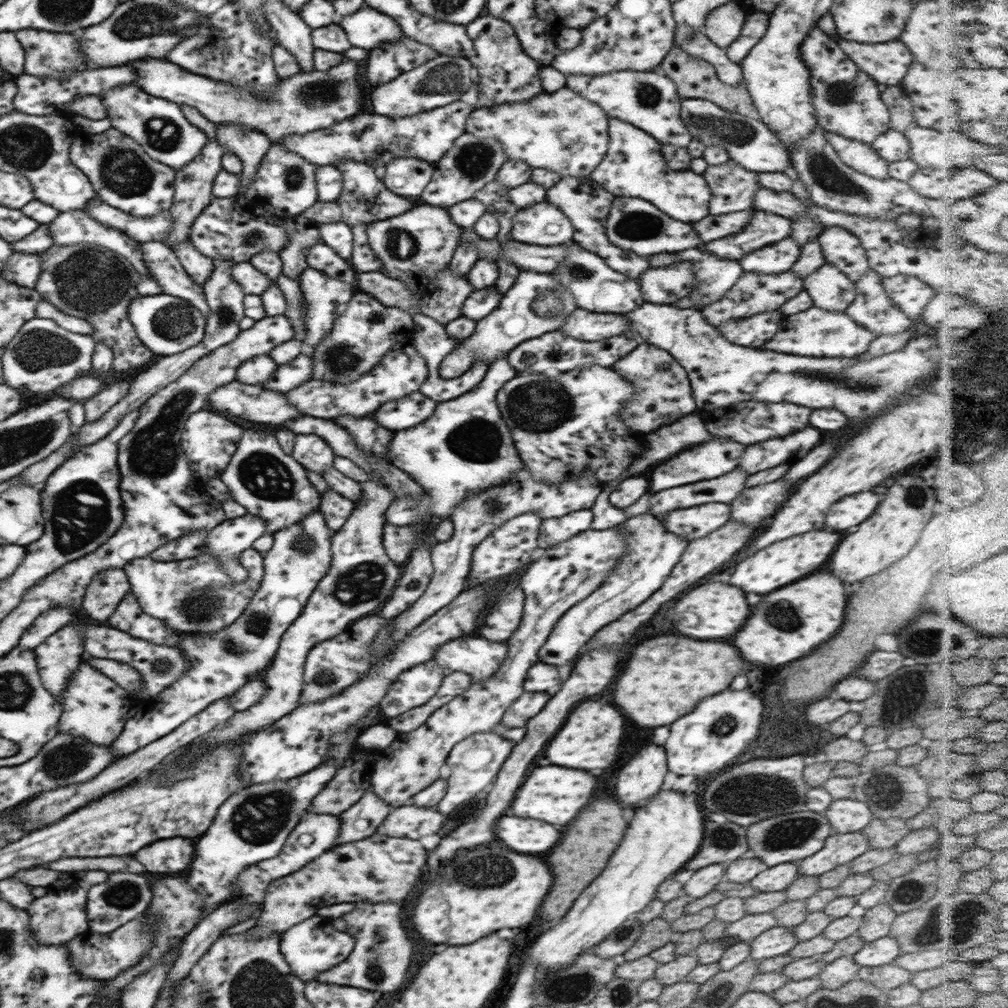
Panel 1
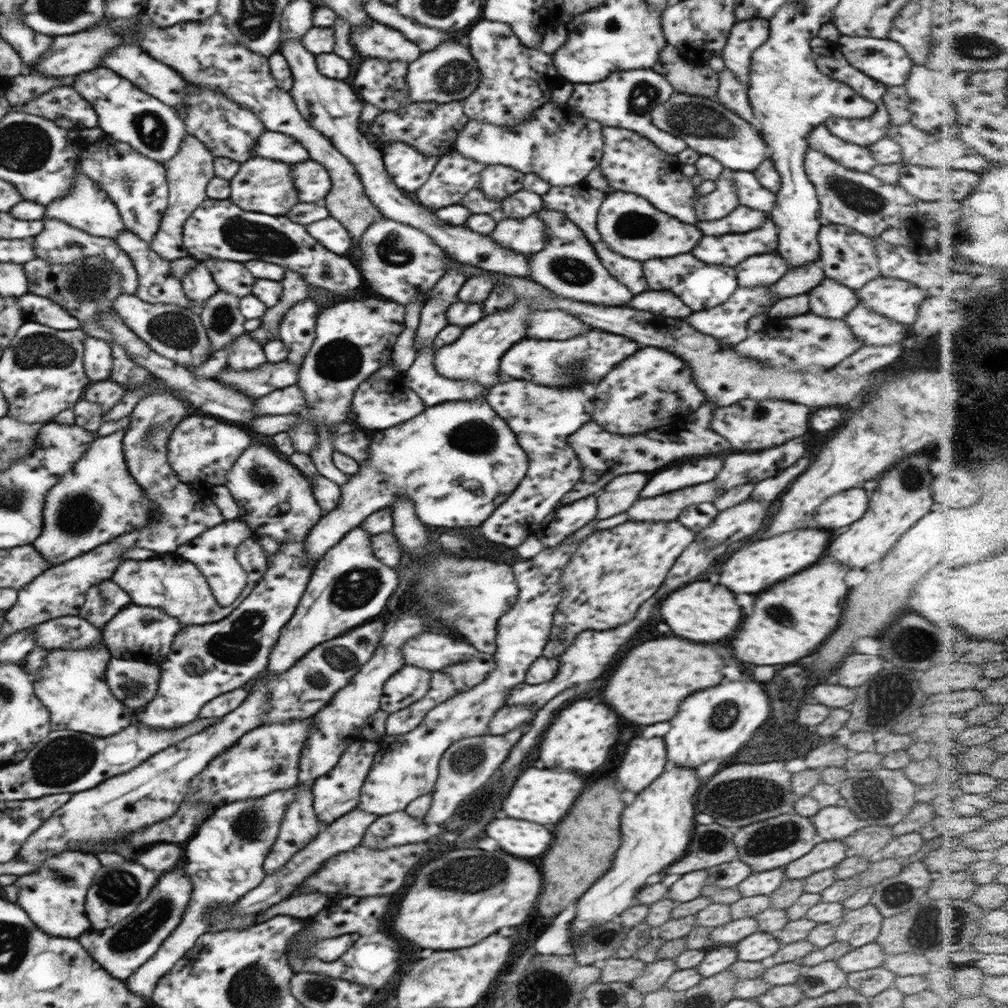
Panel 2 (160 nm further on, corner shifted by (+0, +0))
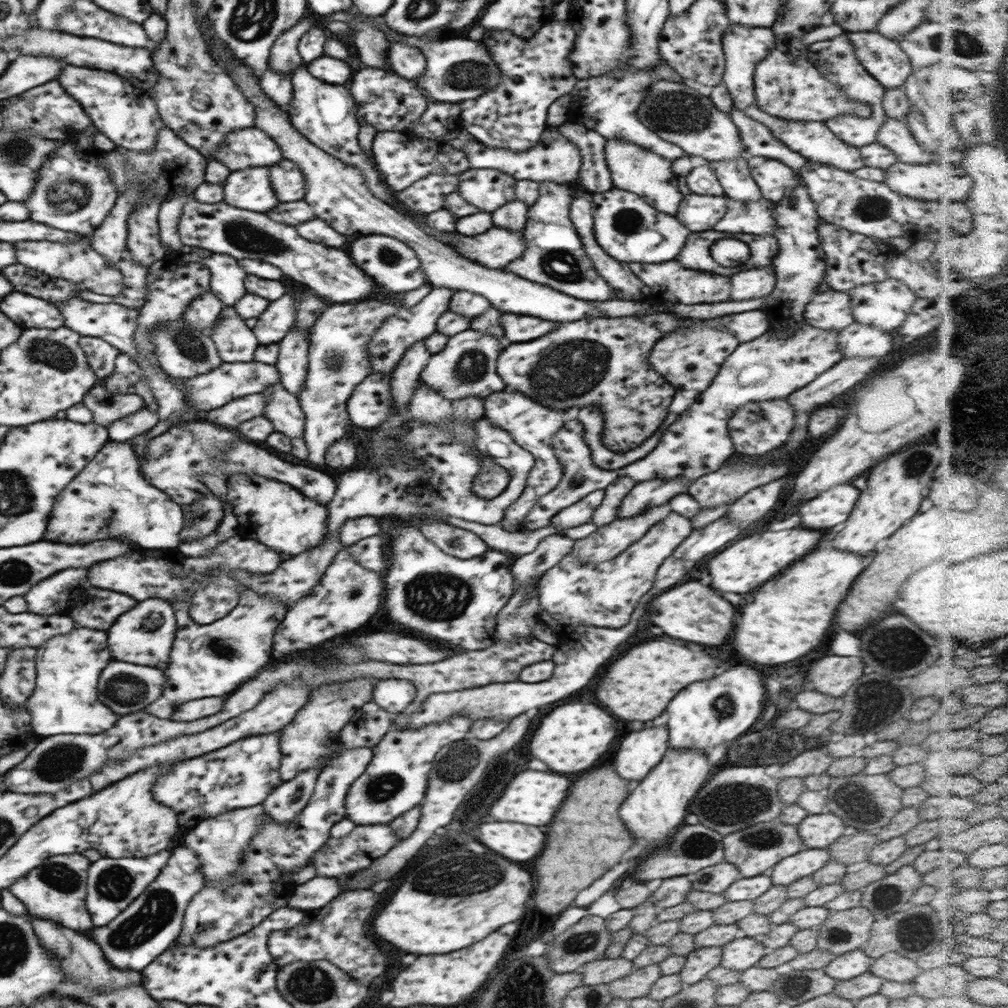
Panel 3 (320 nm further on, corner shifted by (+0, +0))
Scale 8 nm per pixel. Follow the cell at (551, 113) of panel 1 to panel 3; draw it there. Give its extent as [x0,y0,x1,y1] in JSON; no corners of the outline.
[462,126,582,185]

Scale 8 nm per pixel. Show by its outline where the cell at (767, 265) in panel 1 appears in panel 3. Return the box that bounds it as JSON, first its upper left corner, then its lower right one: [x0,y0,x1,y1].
[732,265,776,300]

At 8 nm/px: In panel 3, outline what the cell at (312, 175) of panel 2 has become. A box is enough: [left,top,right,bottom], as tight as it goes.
[269,160,306,203]

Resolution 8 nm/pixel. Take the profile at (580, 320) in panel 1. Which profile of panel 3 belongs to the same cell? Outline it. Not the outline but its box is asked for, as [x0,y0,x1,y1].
[501,313,558,342]

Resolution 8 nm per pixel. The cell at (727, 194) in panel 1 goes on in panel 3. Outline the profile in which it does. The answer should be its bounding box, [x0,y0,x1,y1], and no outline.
[676,194,726,232]

